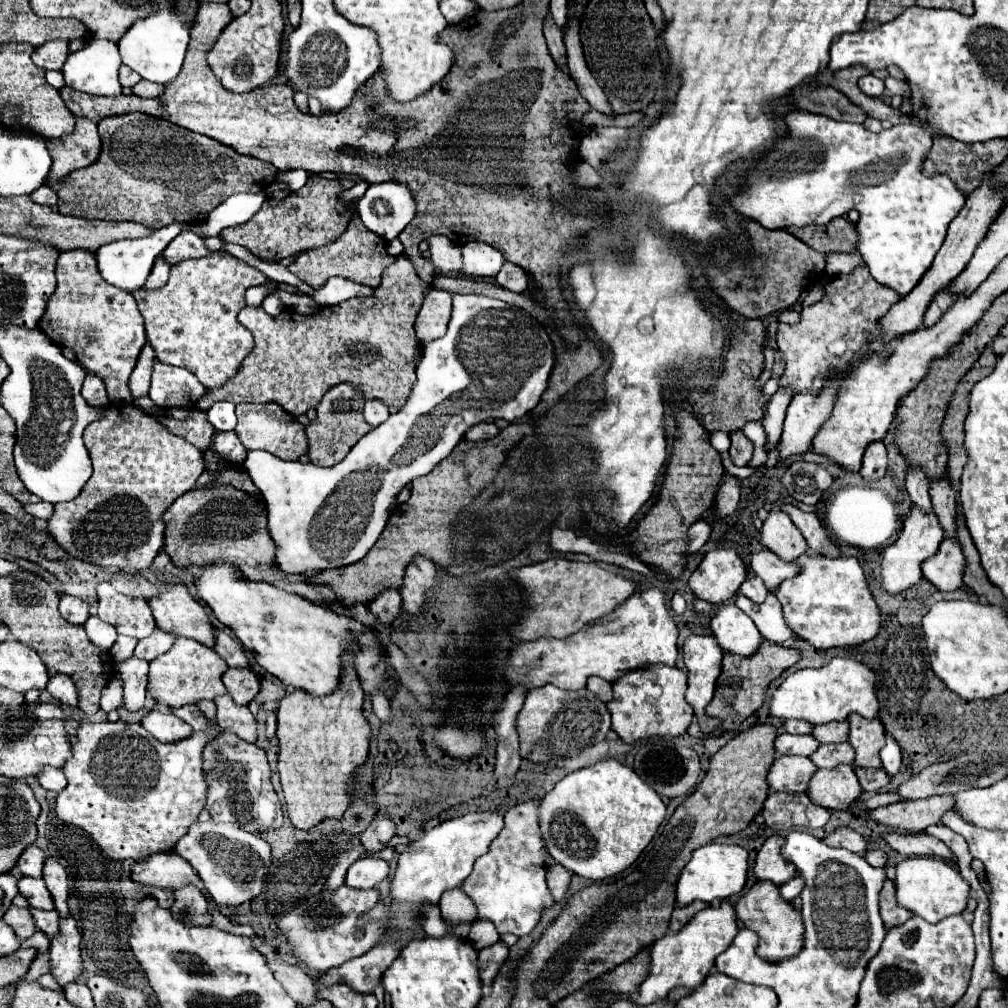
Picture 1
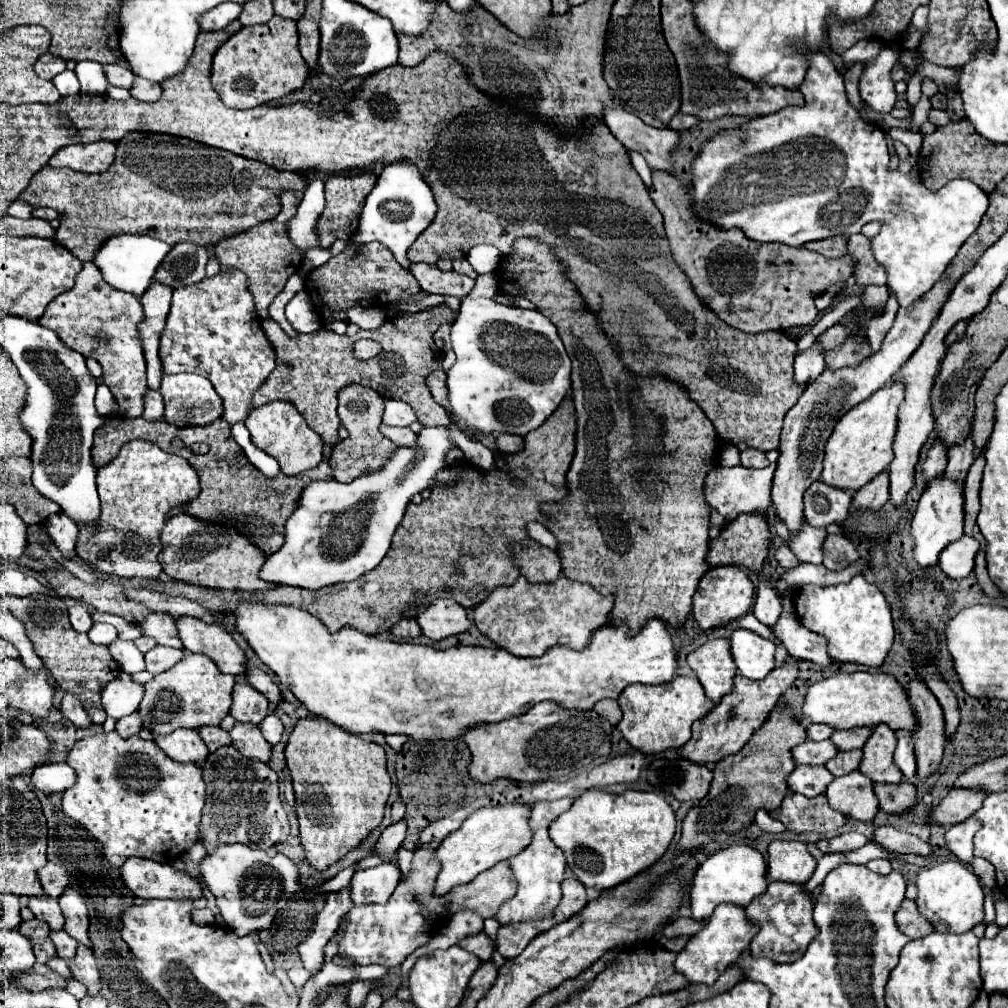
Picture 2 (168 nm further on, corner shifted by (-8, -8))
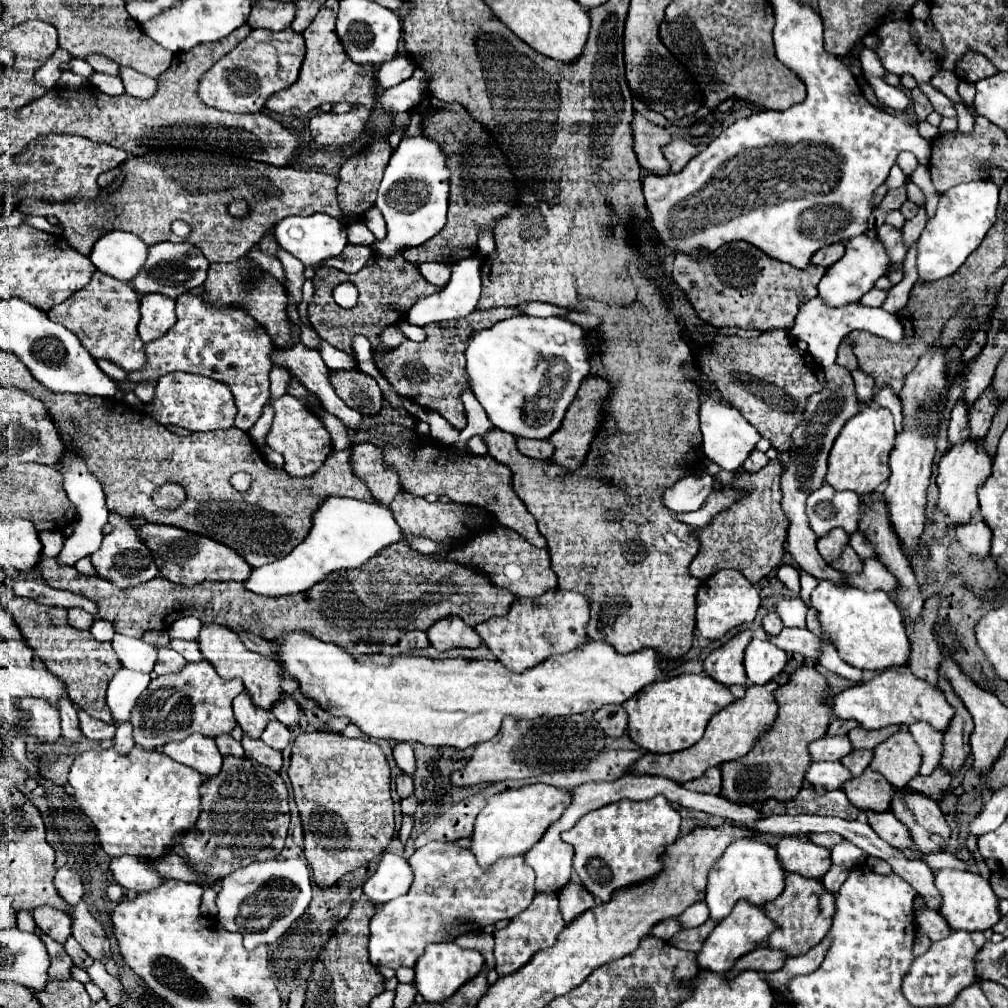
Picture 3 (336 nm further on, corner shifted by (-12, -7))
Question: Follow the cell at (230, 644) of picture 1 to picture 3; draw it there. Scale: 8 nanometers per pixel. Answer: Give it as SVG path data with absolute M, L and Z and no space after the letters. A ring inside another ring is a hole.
M284 693L284 695L280 697L280 701L278 701L270 711L272 711L272 715L274 715L280 723L284 723L284 725L288 725L288 727L296 725L298 719L300 719L298 703L294 701L294 697L292 697L290 693Z

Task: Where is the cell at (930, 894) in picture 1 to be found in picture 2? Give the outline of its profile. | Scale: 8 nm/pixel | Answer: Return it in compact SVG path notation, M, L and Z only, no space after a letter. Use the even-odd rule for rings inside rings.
M948 860L922 868L918 872L916 886L918 910L934 924L936 930L962 934L984 922L984 890L978 876L966 864L960 864L958 860Z

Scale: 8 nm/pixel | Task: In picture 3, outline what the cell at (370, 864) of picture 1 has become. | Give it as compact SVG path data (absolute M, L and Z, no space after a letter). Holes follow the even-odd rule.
M384 853L376 873L364 883L364 895L374 905L384 905L394 897L408 893L412 869L408 861L394 853Z

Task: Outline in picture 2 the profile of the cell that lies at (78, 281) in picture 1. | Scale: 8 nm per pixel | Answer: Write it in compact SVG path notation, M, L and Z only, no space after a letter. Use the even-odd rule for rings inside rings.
M84 262L84 268L72 290L56 296L42 318L38 320L46 328L54 330L60 340L72 350L94 358L104 374L102 380L110 388L118 402L118 414L128 418L142 416L146 386L146 362L142 344L138 340L138 322L144 318L142 304L134 294L112 288L104 282L100 270L94 262Z

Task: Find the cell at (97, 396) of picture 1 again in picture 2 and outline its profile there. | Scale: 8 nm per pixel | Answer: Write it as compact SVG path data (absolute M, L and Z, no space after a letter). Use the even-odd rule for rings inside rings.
M100 384L96 392L96 410L100 416L114 416L118 412L118 404L104 384Z

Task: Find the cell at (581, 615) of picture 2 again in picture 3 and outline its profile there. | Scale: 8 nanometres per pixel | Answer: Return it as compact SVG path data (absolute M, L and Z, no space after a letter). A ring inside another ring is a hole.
M550 589L540 597L516 597L508 615L490 617L476 625L482 641L492 649L496 659L510 671L526 671L542 663L550 655L566 653L580 647L588 635L586 625L590 619L590 603L578 591Z

